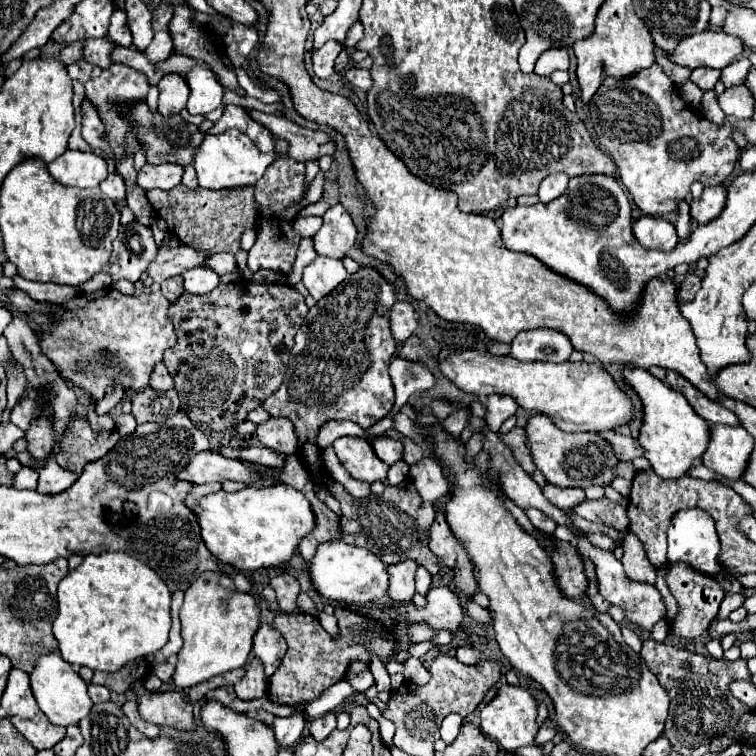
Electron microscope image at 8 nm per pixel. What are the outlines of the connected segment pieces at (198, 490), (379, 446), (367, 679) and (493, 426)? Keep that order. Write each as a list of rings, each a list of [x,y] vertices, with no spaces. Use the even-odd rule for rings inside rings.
[[[202,484],[202,486],[194,486],[188,494],[186,494],[186,506],[194,506],[202,496],[210,494],[210,492],[218,492],[220,484]]]
[[[378,436],[376,440],[372,440],[372,448],[376,456],[380,456],[390,466],[402,458],[402,450],[404,450],[402,442],[392,436]]]
[[[370,670],[360,672],[360,674],[348,674],[346,680],[352,684],[352,688],[354,688],[356,692],[366,692],[366,690],[374,684],[374,676],[372,676]]]
[[[492,394],[488,396],[488,402],[486,402],[486,428],[490,432],[498,432],[502,422],[510,416],[516,414],[516,402],[514,398],[508,398],[508,396],[500,396],[500,394]]]

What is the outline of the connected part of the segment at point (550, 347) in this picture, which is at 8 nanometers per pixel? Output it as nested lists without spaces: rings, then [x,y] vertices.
[[[538,328],[518,332],[512,340],[510,356],[520,362],[534,362],[534,360],[548,360],[548,362],[566,362],[572,354],[570,340],[556,330]]]

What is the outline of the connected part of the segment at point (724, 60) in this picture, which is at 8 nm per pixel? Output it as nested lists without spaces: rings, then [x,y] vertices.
[[[704,30],[700,34],[692,34],[672,50],[672,54],[666,54],[668,60],[672,60],[678,66],[688,68],[726,68],[734,58],[738,58],[744,52],[744,44],[740,38],[732,38],[724,32],[710,32]]]

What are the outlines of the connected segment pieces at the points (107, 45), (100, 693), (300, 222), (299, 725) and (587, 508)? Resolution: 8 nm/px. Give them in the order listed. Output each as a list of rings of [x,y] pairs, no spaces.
[[[104,36],[104,38],[88,38],[88,40],[84,42],[84,48],[82,48],[82,52],[84,52],[82,58],[84,58],[88,64],[94,64],[94,66],[98,66],[98,68],[108,68],[108,66],[112,64],[110,54],[114,52],[116,46],[118,46],[118,44],[112,42],[108,36]]]
[[[88,684],[88,696],[92,702],[108,702],[110,700],[110,690],[96,686],[96,684]]]
[[[298,216],[298,218],[294,220],[294,224],[292,224],[294,232],[300,234],[302,238],[314,236],[314,232],[316,232],[320,226],[322,226],[322,218],[320,218],[320,216],[306,216],[306,218]]]
[[[294,712],[294,714],[286,716],[286,718],[274,718],[274,724],[272,724],[276,740],[284,748],[288,748],[288,746],[292,746],[294,742],[300,740],[304,726],[306,726],[304,712]]]
[[[600,498],[600,500],[584,500],[580,502],[576,508],[572,508],[578,516],[594,522],[594,524],[606,524],[618,530],[628,532],[628,514],[626,508],[610,502],[608,498]]]

